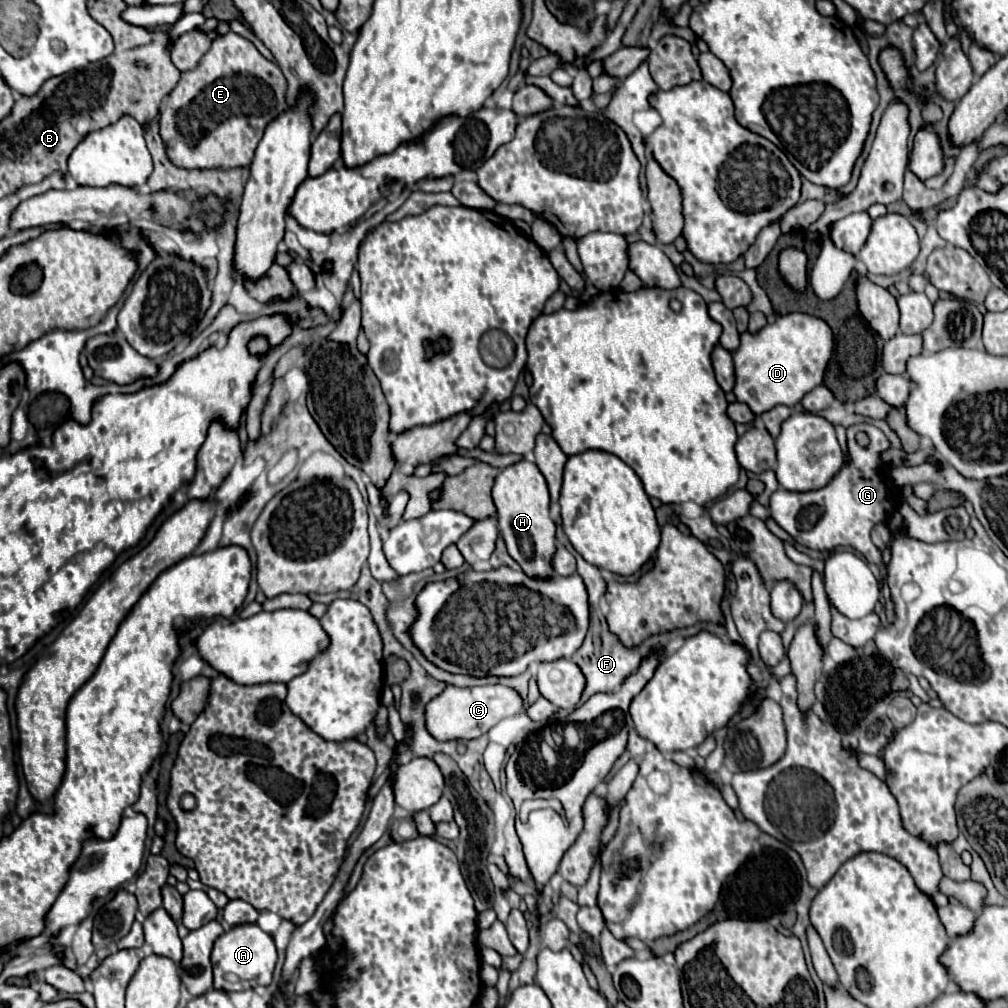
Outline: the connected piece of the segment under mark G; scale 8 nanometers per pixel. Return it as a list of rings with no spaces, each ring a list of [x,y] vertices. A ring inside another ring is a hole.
[[[853,424],[847,428],[847,462],[841,466],[839,474],[833,476],[833,480],[819,488],[809,492],[791,492],[785,488],[779,488],[771,496],[771,516],[773,520],[789,532],[795,542],[809,544],[813,550],[831,550],[835,546],[851,546],[857,552],[861,552],[867,562],[881,564],[881,550],[875,548],[875,544],[869,538],[869,532],[875,524],[883,524],[893,516],[893,512],[899,506],[899,490],[893,486],[891,480],[887,480],[887,470],[881,454],[891,446],[887,436],[871,426],[871,424]],[[857,432],[867,432],[871,436],[871,442],[867,448],[859,446],[855,442]]]

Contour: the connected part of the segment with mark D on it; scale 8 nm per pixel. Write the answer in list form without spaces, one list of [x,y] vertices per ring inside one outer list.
[[[791,312],[767,324],[757,336],[741,334],[741,346],[733,356],[735,362],[735,396],[755,414],[763,414],[777,404],[795,406],[815,386],[823,384],[825,368],[833,356],[833,332],[821,318]]]

